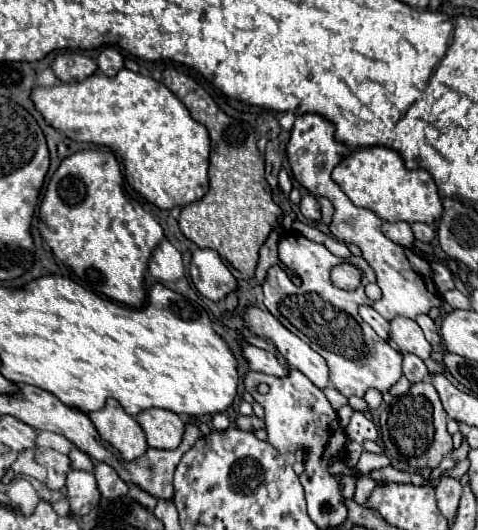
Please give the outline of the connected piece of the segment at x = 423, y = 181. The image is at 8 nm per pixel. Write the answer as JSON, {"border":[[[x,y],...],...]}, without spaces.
{"border":[[[375,146],[367,150],[355,150],[353,156],[349,154],[333,170],[333,180],[343,188],[355,206],[373,210],[385,222],[433,224],[443,214],[443,204],[431,174],[427,170],[407,170],[401,156],[391,148]]]}

